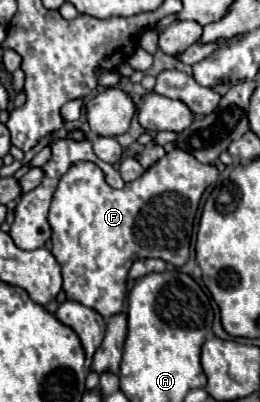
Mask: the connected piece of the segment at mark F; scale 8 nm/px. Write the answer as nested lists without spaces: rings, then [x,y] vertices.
[[[175,147],[173,151],[165,153],[165,157],[161,157],[159,161],[155,161],[149,169],[145,169],[145,173],[135,179],[135,181],[129,181],[125,183],[123,189],[113,189],[107,185],[105,177],[103,177],[103,171],[95,165],[95,163],[75,163],[59,181],[57,185],[57,191],[53,195],[53,201],[51,201],[51,209],[49,209],[49,225],[51,225],[51,251],[55,255],[55,259],[59,261],[61,265],[61,271],[63,271],[63,289],[67,293],[67,299],[71,301],[79,301],[95,311],[99,311],[105,319],[109,319],[111,315],[115,313],[121,313],[123,311],[123,301],[125,301],[125,295],[127,295],[127,273],[129,273],[129,267],[137,261],[137,259],[145,259],[145,257],[157,257],[157,259],[163,259],[175,267],[181,267],[183,263],[187,263],[189,259],[189,245],[191,245],[191,233],[193,233],[193,219],[195,219],[195,213],[197,213],[197,207],[199,207],[199,201],[201,201],[201,195],[203,191],[207,189],[207,185],[211,185],[213,181],[217,179],[217,169],[213,165],[203,165],[203,163],[197,163],[197,159],[193,159],[193,155],[189,155],[187,151],[181,151],[179,147]]]

